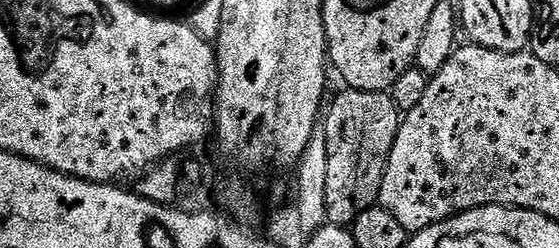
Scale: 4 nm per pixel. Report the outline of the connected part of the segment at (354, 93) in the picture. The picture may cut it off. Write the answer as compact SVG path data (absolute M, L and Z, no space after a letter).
M358 88L344 91L323 112L327 154L325 219L331 224L349 226L358 213L378 199L381 173L397 137L399 109L388 91L368 92Z

